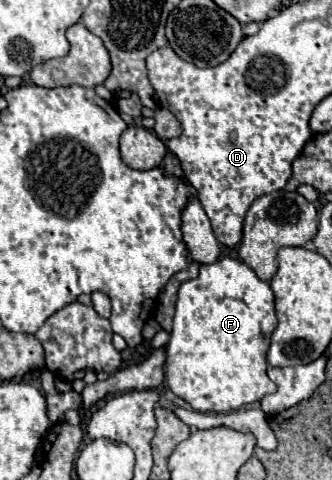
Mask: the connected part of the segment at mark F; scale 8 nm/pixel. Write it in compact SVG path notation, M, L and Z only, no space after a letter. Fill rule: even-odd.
M224 257L210 265L202 265L200 275L192 281L184 281L178 291L174 327L166 347L164 365L168 388L182 397L194 411L202 413L228 413L242 405L260 401L268 393L274 393L276 385L266 375L266 351L274 327L276 315L272 289L266 281L258 279L244 261Z

